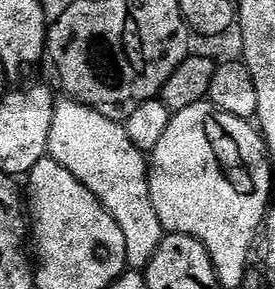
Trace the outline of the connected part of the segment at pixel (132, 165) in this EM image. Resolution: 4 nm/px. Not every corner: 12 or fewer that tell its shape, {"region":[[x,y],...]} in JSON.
{"region":[[55,104],[48,156],[96,197],[145,270],[164,236],[125,124]]}

